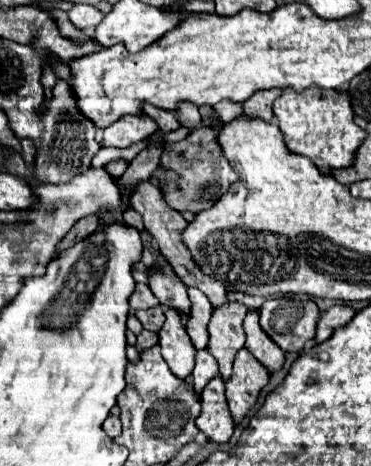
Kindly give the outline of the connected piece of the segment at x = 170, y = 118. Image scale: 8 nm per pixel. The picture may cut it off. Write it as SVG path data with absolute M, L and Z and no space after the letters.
M147 104L145 106L145 114L151 116L159 124L159 130L163 130L163 132L171 132L171 130L177 130L181 126L179 120L177 120L177 116L173 112L163 110L163 108L157 108L157 106Z

